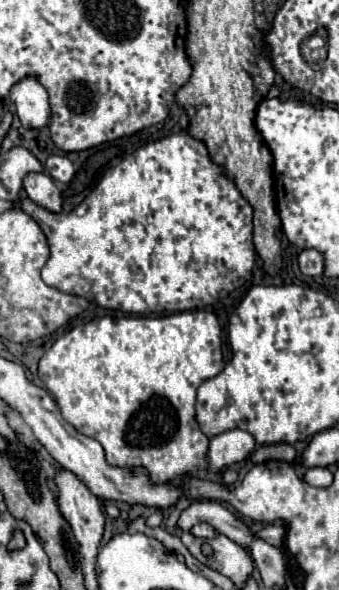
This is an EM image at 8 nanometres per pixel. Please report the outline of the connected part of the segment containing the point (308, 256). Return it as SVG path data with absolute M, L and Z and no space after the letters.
M303 250L297 262L299 270L307 276L319 276L323 272L323 256L317 250Z

